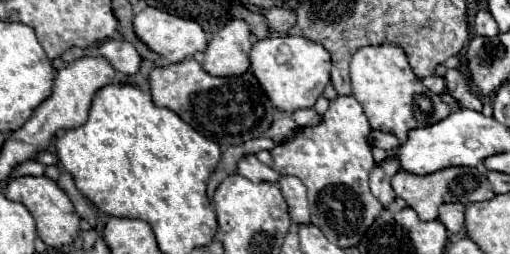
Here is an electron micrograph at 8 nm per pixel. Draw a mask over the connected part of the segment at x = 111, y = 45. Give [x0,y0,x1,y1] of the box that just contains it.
[97,39,141,75]

